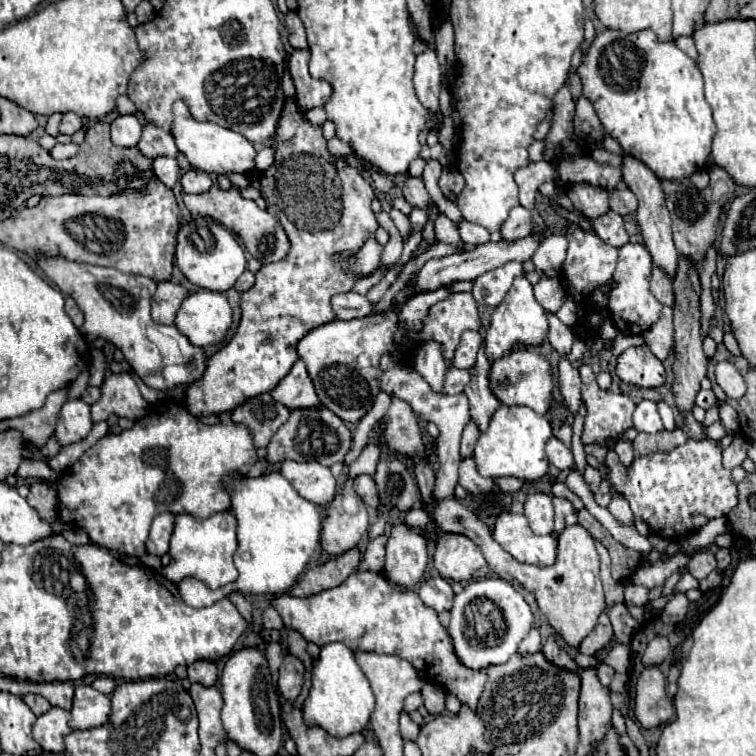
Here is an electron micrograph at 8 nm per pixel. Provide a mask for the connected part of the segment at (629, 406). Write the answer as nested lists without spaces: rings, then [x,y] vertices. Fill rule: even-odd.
[[[581,366],[581,380],[583,380],[583,386],[581,386],[581,396],[583,396],[583,402],[587,406],[587,420],[585,420],[585,428],[583,428],[583,444],[593,444],[593,442],[605,442],[607,438],[611,440],[617,440],[625,430],[633,428],[633,410],[635,410],[635,402],[625,396],[625,394],[615,394],[611,390],[601,390],[595,382],[595,376],[591,372],[589,366]]]

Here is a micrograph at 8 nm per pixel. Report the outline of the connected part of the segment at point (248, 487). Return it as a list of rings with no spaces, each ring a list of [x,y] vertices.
[[[271,472],[259,478],[243,478],[243,476],[225,476],[225,482],[229,484],[229,492],[231,492],[231,508],[233,514],[239,522],[237,526],[237,540],[239,540],[239,548],[235,554],[235,564],[239,568],[239,578],[233,586],[221,586],[217,590],[209,590],[203,588],[203,584],[195,578],[183,578],[179,582],[179,594],[183,598],[185,604],[193,606],[193,608],[203,608],[203,606],[211,606],[213,602],[225,598],[229,592],[237,590],[243,594],[285,594],[301,576],[301,572],[307,568],[307,562],[311,560],[315,548],[317,548],[317,540],[321,534],[321,516],[319,510],[313,502],[301,498],[295,488],[279,474],[279,472]]]

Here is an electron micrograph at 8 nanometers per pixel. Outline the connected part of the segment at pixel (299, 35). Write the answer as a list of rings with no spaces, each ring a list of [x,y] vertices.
[[[287,12],[285,16],[285,24],[287,24],[287,30],[289,30],[289,44],[293,48],[307,48],[307,38],[305,38],[305,28],[303,28],[303,22],[299,20],[299,16],[295,12]]]

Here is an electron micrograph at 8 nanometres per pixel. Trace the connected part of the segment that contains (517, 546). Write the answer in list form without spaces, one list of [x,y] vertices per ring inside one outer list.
[[[501,514],[495,522],[493,536],[503,546],[503,550],[507,550],[519,562],[535,564],[541,568],[551,566],[555,562],[557,540],[551,534],[533,534],[523,514]]]

